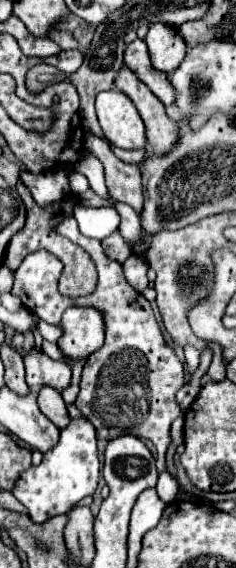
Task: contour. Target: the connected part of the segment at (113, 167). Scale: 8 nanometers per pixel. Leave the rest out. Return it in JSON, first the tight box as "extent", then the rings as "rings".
{"extent":[84,134,142,212],"rings":[[[94,134],[84,136],[84,148],[88,148],[94,156],[98,156],[100,162],[104,164],[106,188],[108,188],[110,198],[132,206],[136,212],[142,212],[140,166],[138,164],[126,164],[126,162],[118,160],[110,152],[108,144],[102,138],[94,136]]]}

